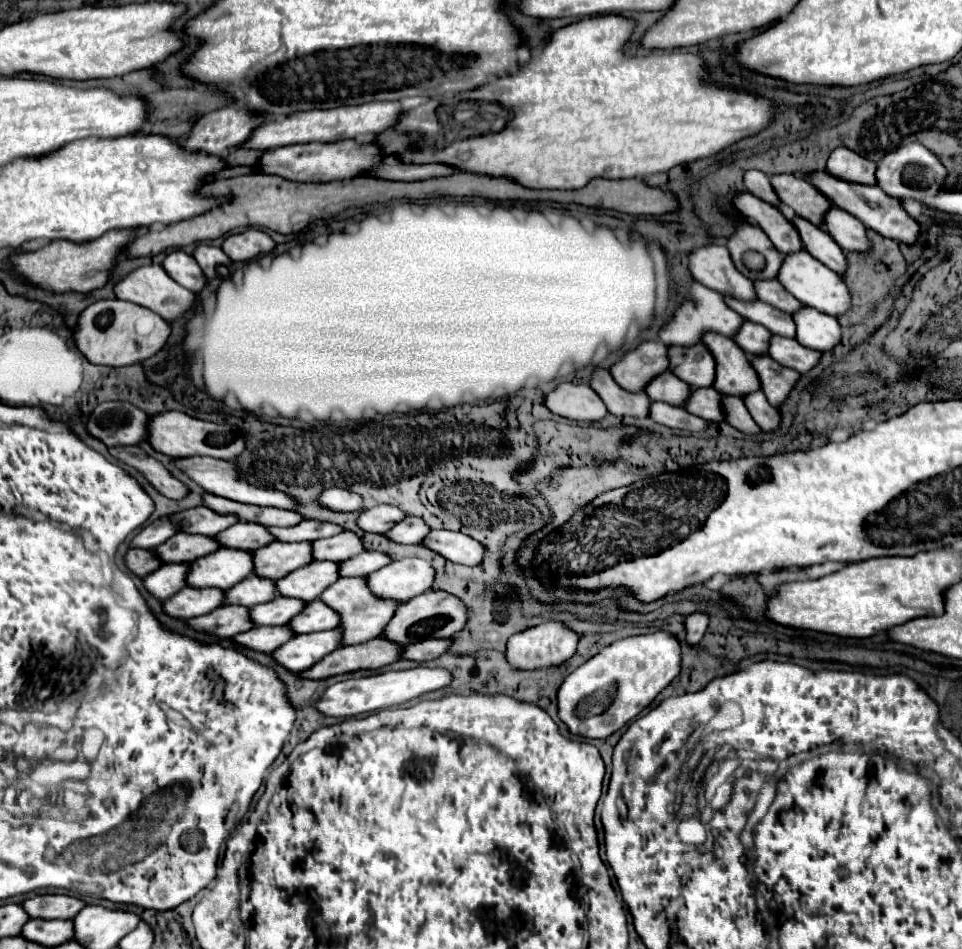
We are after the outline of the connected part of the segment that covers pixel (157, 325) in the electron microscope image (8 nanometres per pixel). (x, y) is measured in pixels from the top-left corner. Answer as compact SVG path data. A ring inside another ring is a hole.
M113 298L93 302L79 314L77 328L73 330L73 340L79 352L91 364L129 366L157 354L165 346L169 334L171 334L169 324L161 320L161 316L155 316L155 312L133 302Z

